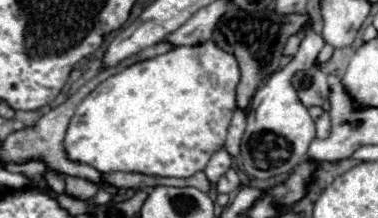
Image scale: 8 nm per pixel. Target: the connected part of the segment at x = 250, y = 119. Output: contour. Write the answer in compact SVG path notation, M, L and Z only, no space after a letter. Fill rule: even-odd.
M309 32L299 46L299 52L293 60L279 72L275 72L255 94L249 110L247 110L247 130L241 140L241 162L243 170L251 178L267 180L277 176L287 176L295 166L299 166L305 156L311 140L315 138L315 122L309 116L307 108L301 104L295 88L291 86L291 78L301 68L311 68L317 60L317 54L323 48L323 38L315 32Z

